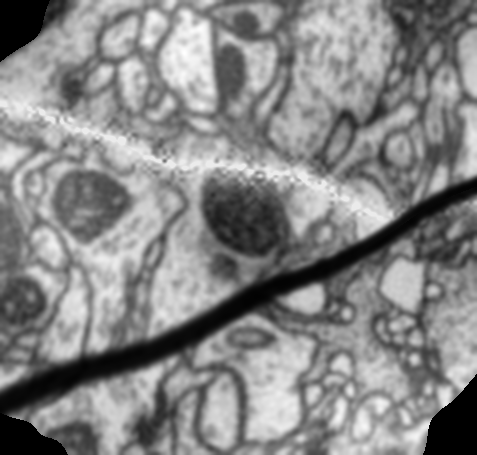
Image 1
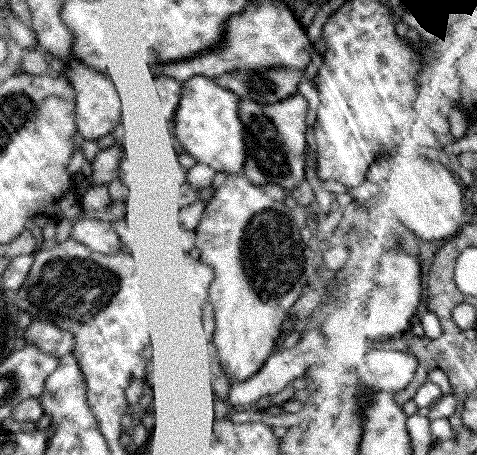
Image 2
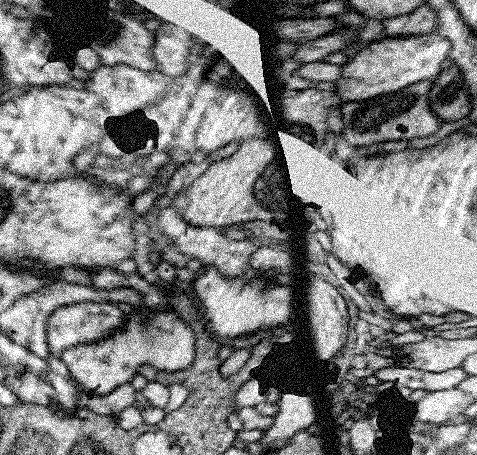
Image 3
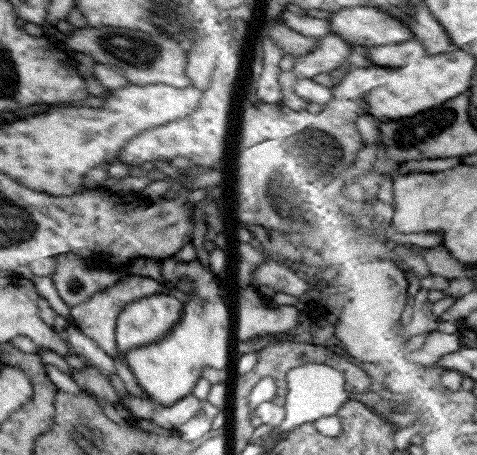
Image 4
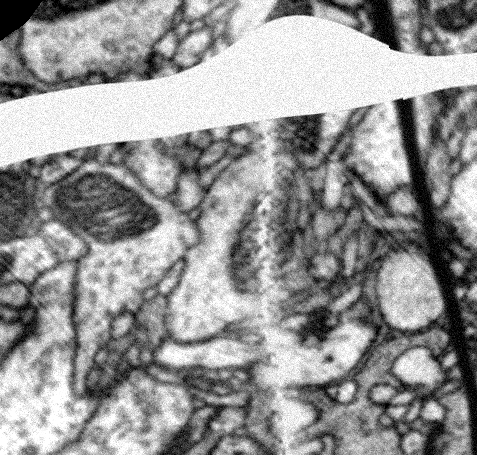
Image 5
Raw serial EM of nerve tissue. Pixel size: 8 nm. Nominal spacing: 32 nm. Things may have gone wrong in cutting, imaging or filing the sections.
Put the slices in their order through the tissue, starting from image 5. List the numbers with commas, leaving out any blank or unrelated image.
5, 2, 3, 4, 1

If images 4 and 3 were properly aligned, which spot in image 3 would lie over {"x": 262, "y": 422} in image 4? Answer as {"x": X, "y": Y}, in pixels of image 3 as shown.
{"x": 246, "y": 429}

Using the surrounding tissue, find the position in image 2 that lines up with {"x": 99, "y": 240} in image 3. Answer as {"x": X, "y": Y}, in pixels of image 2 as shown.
{"x": 252, "y": 449}

